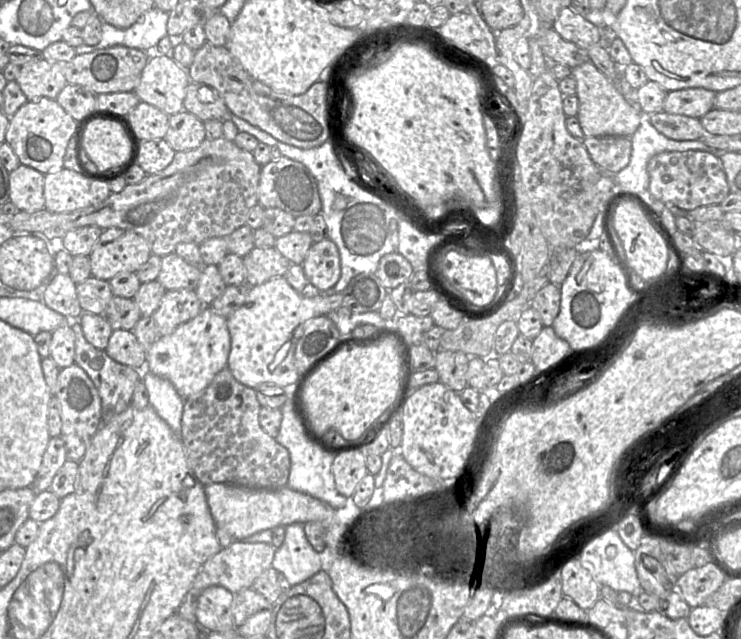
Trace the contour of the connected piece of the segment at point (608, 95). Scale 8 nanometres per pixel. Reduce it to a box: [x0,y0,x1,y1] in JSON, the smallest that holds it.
[572,60,643,137]

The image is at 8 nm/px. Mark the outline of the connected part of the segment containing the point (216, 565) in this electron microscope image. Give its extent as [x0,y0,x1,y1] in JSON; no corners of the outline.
[177,540,275,622]

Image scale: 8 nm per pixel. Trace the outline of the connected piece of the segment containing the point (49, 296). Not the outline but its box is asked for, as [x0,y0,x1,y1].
[44,273,83,320]

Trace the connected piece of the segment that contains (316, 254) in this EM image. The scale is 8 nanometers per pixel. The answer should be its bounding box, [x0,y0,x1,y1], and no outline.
[301,239,340,292]

